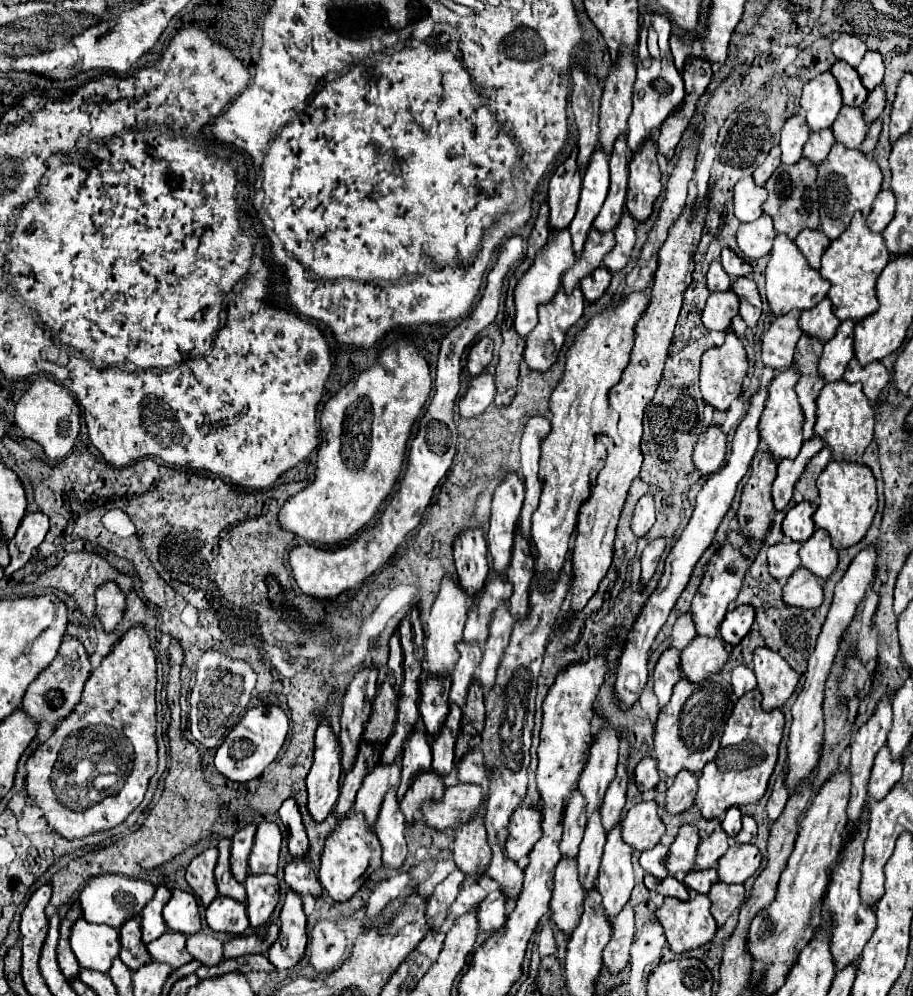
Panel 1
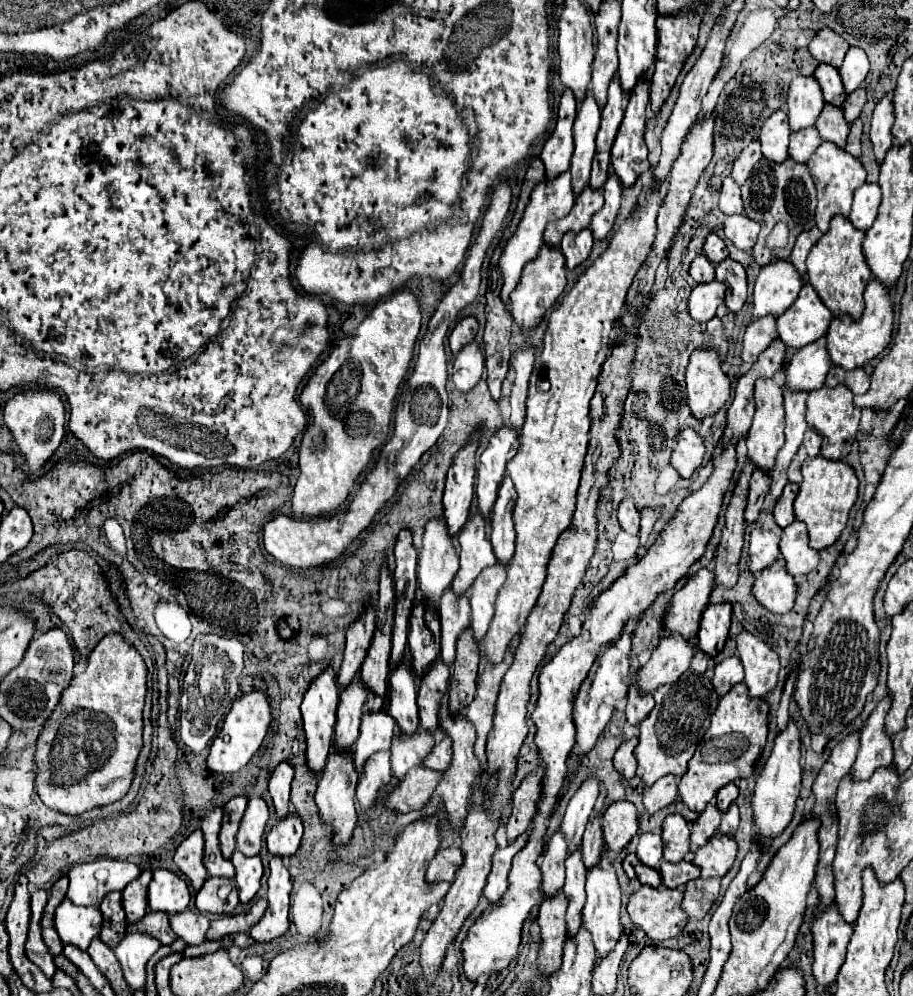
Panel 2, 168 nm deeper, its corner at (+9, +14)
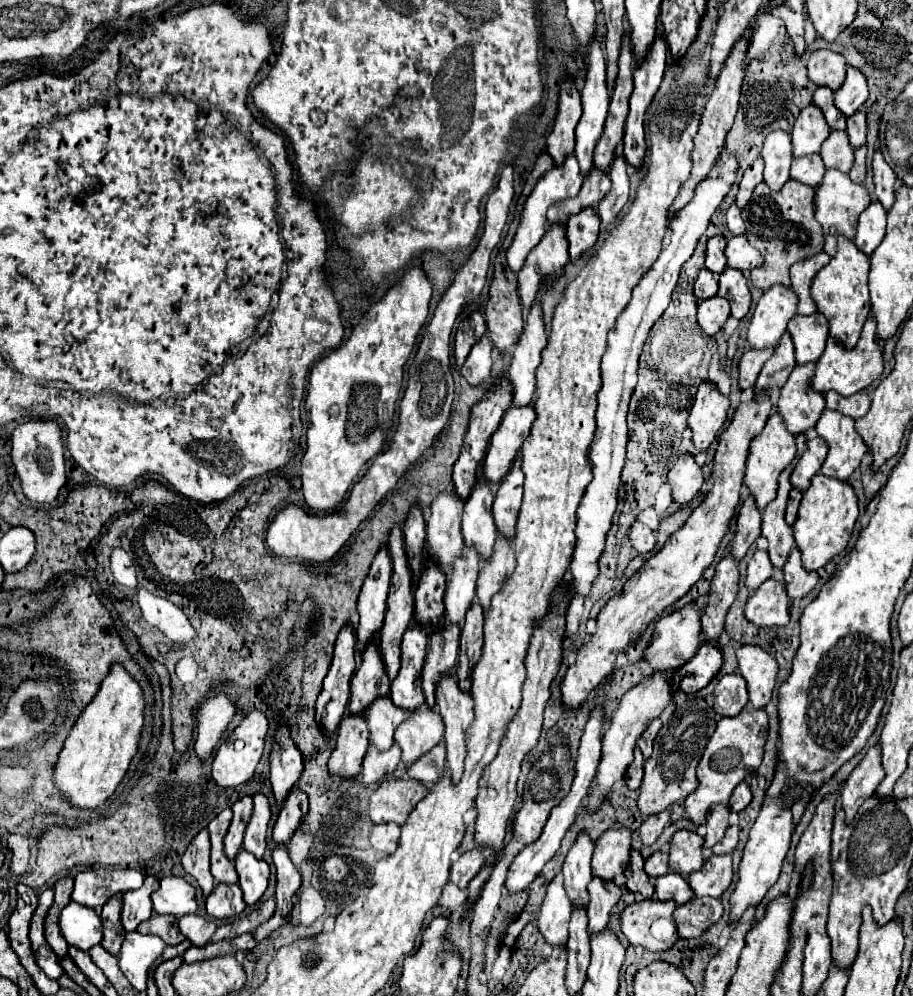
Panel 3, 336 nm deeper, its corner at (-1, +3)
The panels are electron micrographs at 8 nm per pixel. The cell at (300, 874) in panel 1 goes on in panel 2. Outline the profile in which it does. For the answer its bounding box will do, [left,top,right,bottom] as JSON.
[266,813,302,857]

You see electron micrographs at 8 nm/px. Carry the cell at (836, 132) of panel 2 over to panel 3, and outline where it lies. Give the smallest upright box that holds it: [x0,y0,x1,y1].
[820,132,854,174]

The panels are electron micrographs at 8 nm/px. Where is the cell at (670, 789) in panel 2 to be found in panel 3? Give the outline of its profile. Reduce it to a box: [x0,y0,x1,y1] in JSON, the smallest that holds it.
[638,810,670,846]

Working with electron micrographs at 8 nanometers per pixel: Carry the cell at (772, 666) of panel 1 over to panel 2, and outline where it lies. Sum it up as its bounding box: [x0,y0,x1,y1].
[738,631,780,697]

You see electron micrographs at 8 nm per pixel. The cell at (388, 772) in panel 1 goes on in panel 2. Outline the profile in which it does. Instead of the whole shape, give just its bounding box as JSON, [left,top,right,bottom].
[352,711,396,775]

